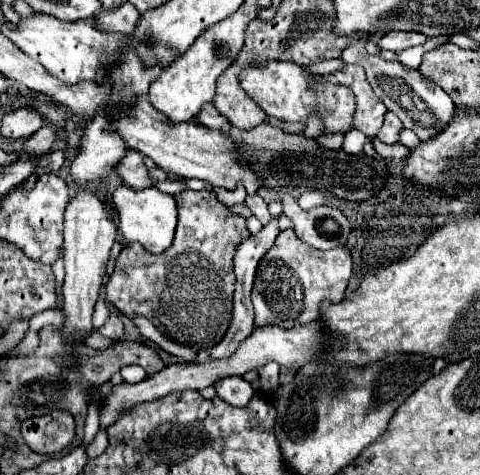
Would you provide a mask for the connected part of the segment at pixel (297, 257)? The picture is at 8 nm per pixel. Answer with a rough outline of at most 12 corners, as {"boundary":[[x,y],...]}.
{"boundary":[[292,229],[260,259],[256,325],[296,327],[340,303],[346,245],[320,251]]}

